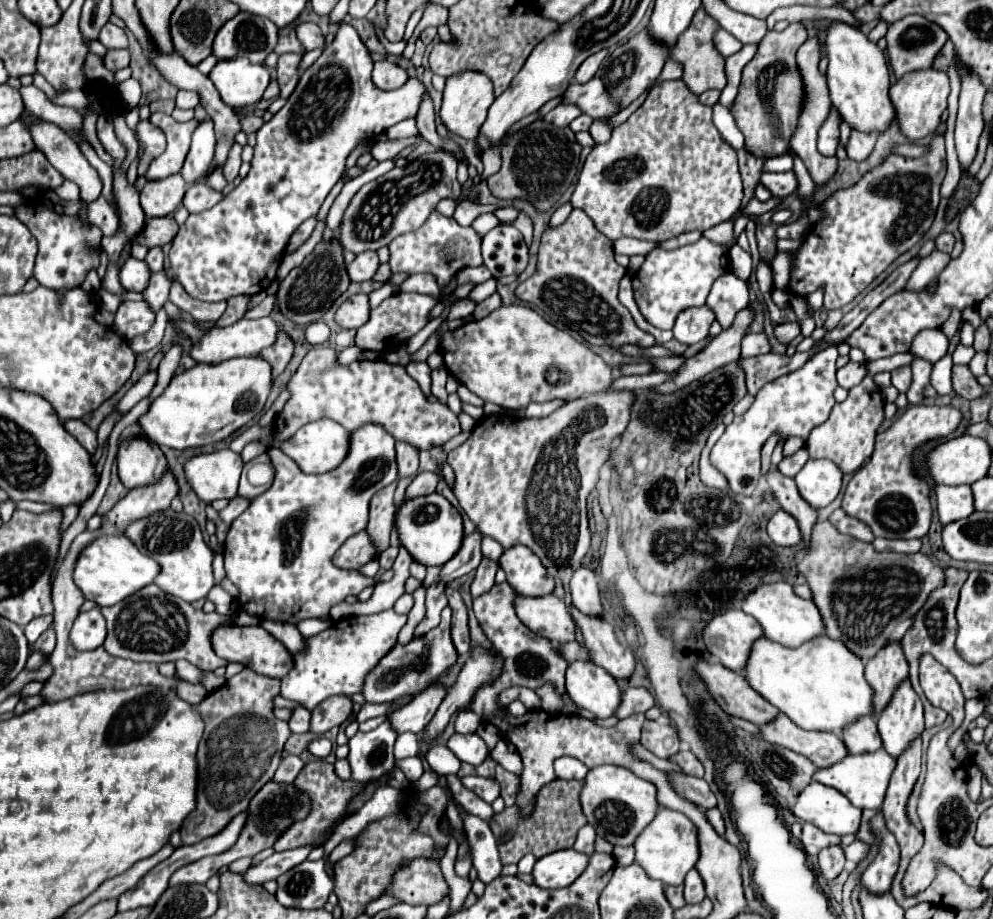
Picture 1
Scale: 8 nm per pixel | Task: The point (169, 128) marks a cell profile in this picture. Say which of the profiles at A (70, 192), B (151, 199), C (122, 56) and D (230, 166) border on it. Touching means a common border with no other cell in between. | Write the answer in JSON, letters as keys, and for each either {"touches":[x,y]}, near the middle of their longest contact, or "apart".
{"A":"apart","B":{"touches":[165,177]},"C":"apart","D":"apart"}

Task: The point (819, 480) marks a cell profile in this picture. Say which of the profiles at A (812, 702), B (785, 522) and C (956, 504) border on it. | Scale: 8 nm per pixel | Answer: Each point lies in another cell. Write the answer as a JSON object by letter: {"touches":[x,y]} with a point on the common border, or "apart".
{"A":"apart","B":"apart","C":"apart"}

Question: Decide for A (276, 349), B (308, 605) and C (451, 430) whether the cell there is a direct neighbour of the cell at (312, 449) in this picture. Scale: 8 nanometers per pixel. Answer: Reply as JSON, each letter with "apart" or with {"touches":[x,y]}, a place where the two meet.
{"A":"apart","B":{"touches":[322,472]},"C":{"touches":[317,420]}}

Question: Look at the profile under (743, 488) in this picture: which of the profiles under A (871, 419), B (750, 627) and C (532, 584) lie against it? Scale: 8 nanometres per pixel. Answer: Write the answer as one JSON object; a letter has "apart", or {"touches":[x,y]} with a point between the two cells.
{"A":{"touches":[821,423]},"B":"apart","C":"apart"}

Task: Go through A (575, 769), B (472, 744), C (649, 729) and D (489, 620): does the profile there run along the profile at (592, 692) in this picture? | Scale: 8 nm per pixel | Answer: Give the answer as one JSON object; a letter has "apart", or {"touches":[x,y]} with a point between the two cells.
{"A":"apart","B":"apart","C":"apart","D":{"touches":[565,677]}}

